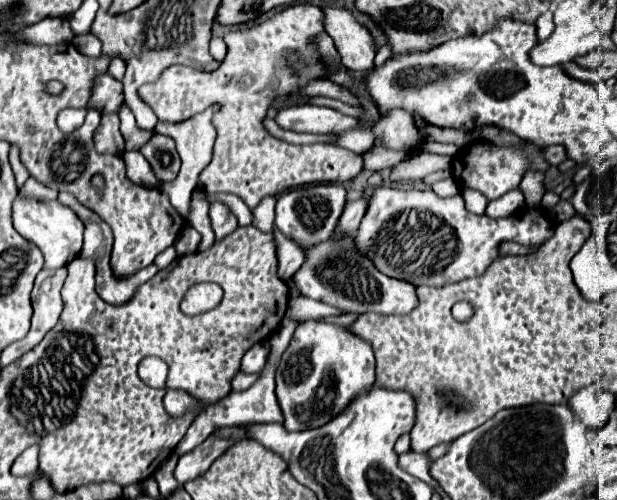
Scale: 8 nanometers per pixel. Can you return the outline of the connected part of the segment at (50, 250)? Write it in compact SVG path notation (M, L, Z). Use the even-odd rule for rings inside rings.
M17 198L13 204L13 226L15 230L27 238L29 242L37 244L45 256L45 268L59 268L67 266L71 260L77 258L81 244L83 244L83 224L75 212L61 206L57 200L53 202L35 202L35 200L21 200Z

